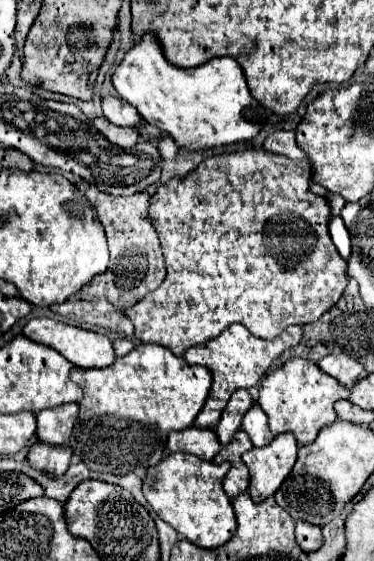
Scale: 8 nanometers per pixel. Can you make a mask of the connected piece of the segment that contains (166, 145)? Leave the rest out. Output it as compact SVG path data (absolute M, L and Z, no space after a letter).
M164 137L160 143L158 143L158 149L160 149L160 155L164 159L174 159L176 157L176 151L178 147L172 143L172 137Z

